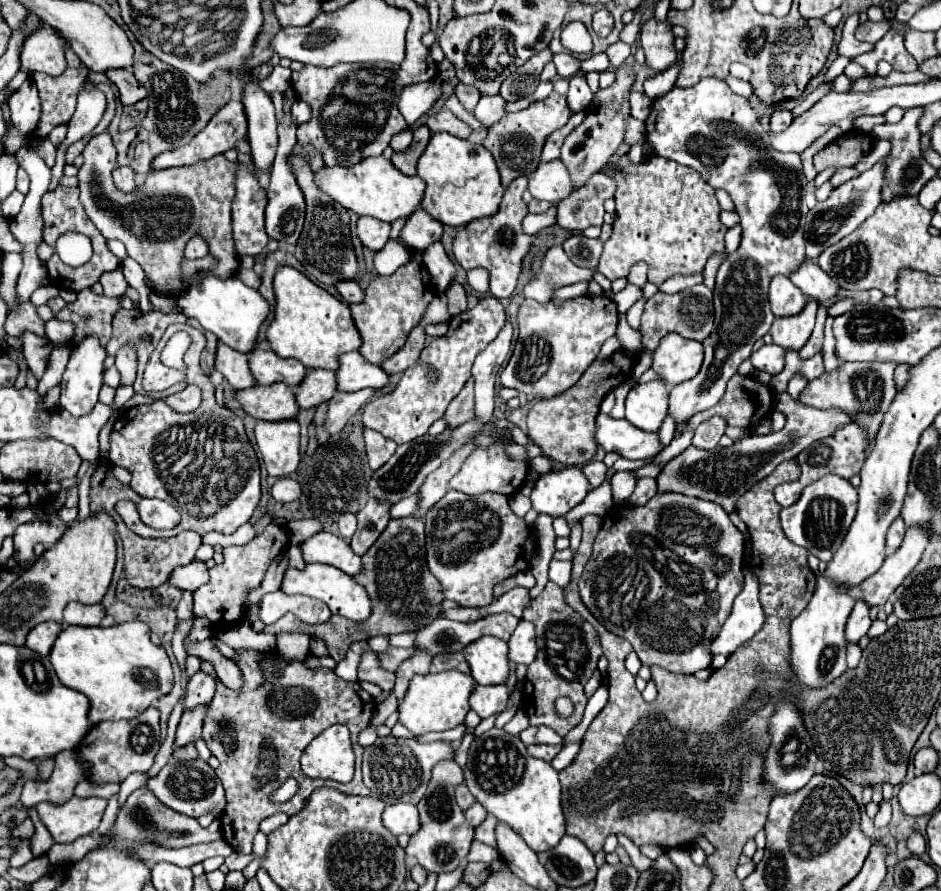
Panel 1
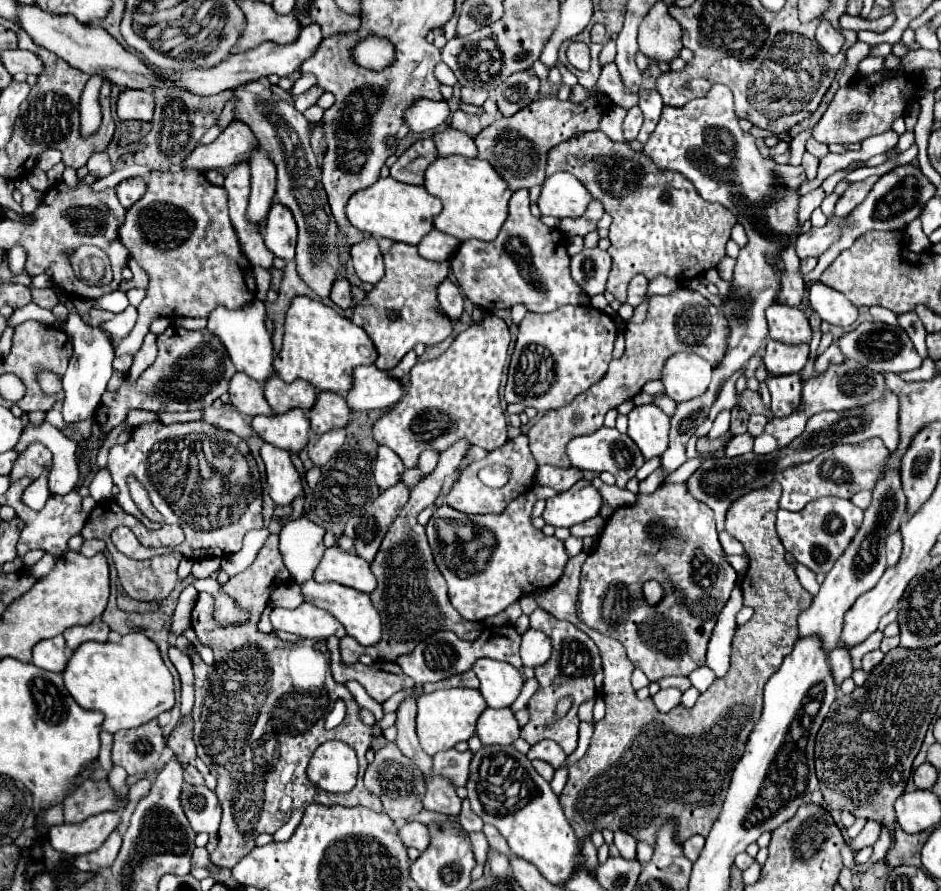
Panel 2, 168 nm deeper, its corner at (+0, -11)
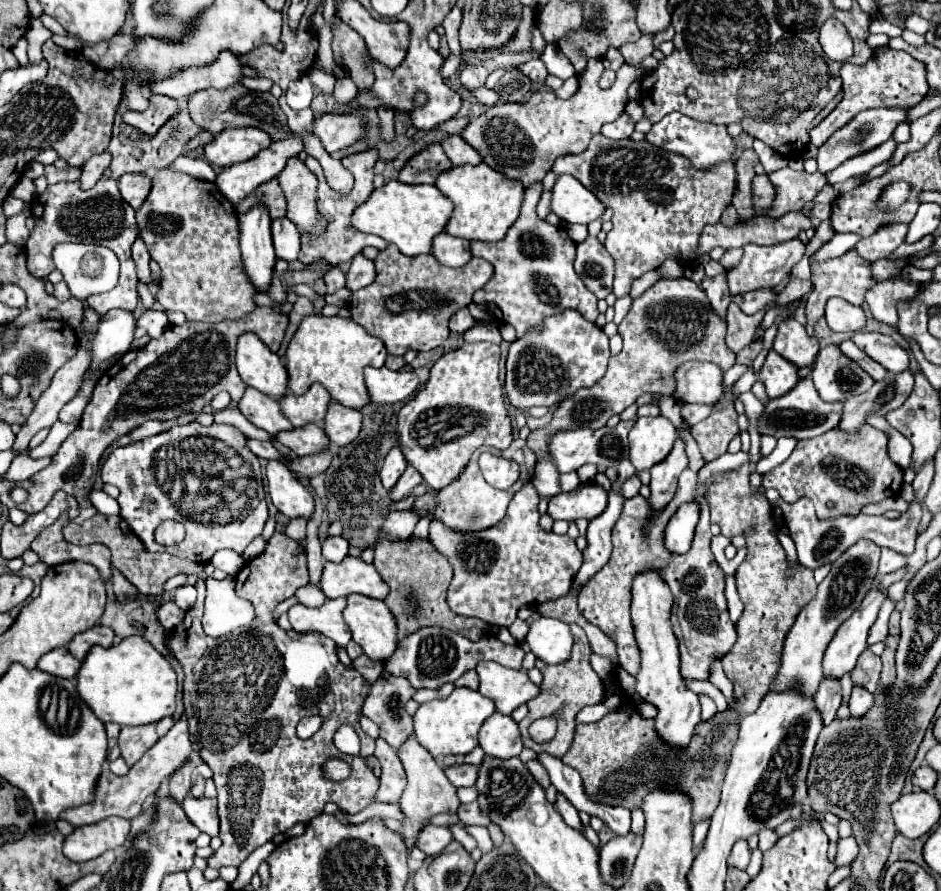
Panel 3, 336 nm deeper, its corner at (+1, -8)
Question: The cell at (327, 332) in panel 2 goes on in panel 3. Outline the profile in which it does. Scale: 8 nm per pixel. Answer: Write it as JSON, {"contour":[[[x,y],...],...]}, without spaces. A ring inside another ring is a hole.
{"contour":[[[311,314],[303,318],[299,330],[287,348],[287,372],[289,372],[289,390],[297,396],[305,394],[311,384],[319,382],[327,388],[331,398],[347,408],[361,410],[371,402],[363,368],[373,366],[381,368],[385,364],[387,350],[381,340],[369,336],[363,326],[355,324],[351,318],[327,318],[321,314]]]}

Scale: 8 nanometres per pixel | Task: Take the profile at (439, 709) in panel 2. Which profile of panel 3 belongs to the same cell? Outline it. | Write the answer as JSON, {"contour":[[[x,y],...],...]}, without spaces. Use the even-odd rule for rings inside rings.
{"contour":[[[455,688],[449,698],[445,700],[433,700],[427,704],[421,704],[415,712],[415,738],[417,742],[431,752],[433,758],[443,758],[447,754],[469,754],[477,744],[479,728],[481,724],[495,712],[495,704],[491,698],[479,694],[477,690],[465,690]]]}

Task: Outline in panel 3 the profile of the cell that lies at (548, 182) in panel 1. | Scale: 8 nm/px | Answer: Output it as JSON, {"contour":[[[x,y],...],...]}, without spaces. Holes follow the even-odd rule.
{"contour":[[[559,176],[553,188],[553,212],[565,222],[589,224],[605,212],[605,204],[595,198],[577,178]]]}

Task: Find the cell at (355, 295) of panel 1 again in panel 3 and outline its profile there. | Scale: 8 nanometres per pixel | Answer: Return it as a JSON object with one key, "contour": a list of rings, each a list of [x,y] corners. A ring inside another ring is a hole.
{"contour":[[[331,266],[331,270],[325,272],[323,280],[325,280],[325,284],[327,284],[327,292],[329,292],[329,294],[345,286],[345,274],[343,274],[337,266]]]}

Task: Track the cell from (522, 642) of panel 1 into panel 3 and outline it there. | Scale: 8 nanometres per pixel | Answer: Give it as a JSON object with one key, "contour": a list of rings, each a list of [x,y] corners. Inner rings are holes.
{"contour":[[[539,616],[537,620],[533,620],[525,640],[531,646],[531,652],[547,664],[563,664],[571,656],[571,628],[569,624],[559,622],[555,618]]]}

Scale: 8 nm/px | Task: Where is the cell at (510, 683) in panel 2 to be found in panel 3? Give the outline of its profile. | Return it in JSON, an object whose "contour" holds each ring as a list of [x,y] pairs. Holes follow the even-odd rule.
{"contour":[[[481,662],[477,666],[481,680],[479,692],[487,698],[493,698],[501,714],[511,714],[515,708],[527,704],[539,696],[539,686],[533,684],[525,670],[505,668],[495,662]]]}

